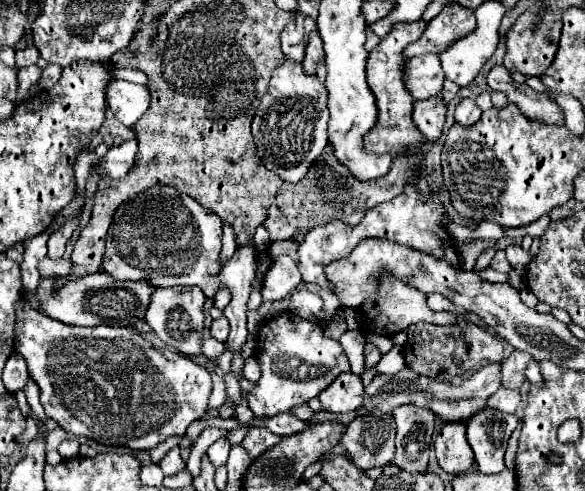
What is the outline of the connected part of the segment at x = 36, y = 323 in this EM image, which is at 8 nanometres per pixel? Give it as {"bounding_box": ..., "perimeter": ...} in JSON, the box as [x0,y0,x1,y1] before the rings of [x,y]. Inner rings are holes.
{"bounding_box":[16,301,212,451],"perimeter":[[[26,301],[18,305],[16,349],[26,359],[28,371],[40,387],[40,403],[46,415],[64,431],[94,439],[102,445],[150,451],[172,435],[182,437],[192,421],[202,419],[212,393],[212,377],[204,367],[172,349],[156,349],[134,329],[112,325],[66,325],[40,311],[34,311]]]}

